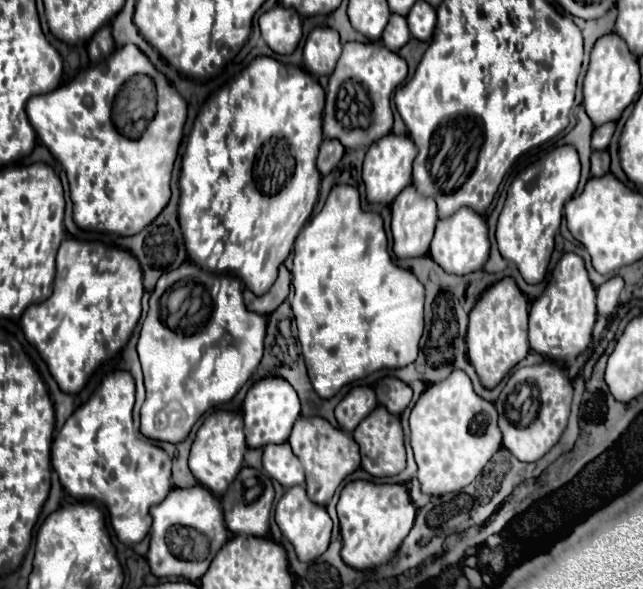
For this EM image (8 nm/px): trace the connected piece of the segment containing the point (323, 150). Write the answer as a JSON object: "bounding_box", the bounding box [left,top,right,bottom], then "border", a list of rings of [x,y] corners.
{"bounding_box":[318,139,344,175],"border":[[[324,139],[320,145],[320,155],[318,155],[318,171],[322,175],[328,175],[338,165],[342,155],[344,155],[344,147],[340,141]]]}

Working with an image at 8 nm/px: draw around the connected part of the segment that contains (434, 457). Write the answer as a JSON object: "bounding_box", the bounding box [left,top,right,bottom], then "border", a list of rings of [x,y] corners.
{"bounding_box":[410,371,502,495],"border":[[[452,371],[448,379],[428,385],[414,405],[410,415],[410,445],[418,463],[422,493],[446,495],[460,491],[480,475],[484,465],[502,447],[496,407],[474,393],[472,381],[464,371]]]}

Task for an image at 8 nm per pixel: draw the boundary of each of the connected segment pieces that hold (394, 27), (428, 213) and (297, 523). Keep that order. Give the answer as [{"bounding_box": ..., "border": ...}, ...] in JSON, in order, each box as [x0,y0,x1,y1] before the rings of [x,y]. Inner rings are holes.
[{"bounding_box":[382,15,410,53],"border":[[[390,15],[390,21],[388,21],[388,27],[384,29],[384,35],[382,35],[382,41],[384,45],[398,53],[410,39],[410,31],[408,31],[408,23],[402,15]]]},{"bounding_box":[392,185,438,259],"border":[[[408,185],[392,203],[394,253],[400,259],[426,255],[438,221],[436,201]]]},{"bounding_box":[274,487,332,561],"border":[[[290,487],[290,489],[286,489],[284,497],[276,505],[274,517],[276,517],[276,523],[278,523],[280,531],[282,531],[282,535],[294,545],[296,555],[298,555],[300,561],[312,561],[312,559],[320,557],[328,549],[330,531],[332,531],[332,519],[326,513],[326,507],[316,505],[316,503],[312,503],[306,497],[304,487]]]}]

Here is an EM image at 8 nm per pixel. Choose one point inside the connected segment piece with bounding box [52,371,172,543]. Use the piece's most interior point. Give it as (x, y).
(98, 454)

